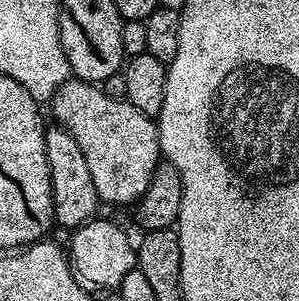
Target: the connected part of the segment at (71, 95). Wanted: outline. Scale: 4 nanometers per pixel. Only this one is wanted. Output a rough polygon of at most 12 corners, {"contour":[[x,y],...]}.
{"contour":[[96,84],[54,91],[98,198],[140,201],[162,160],[156,120]]}

